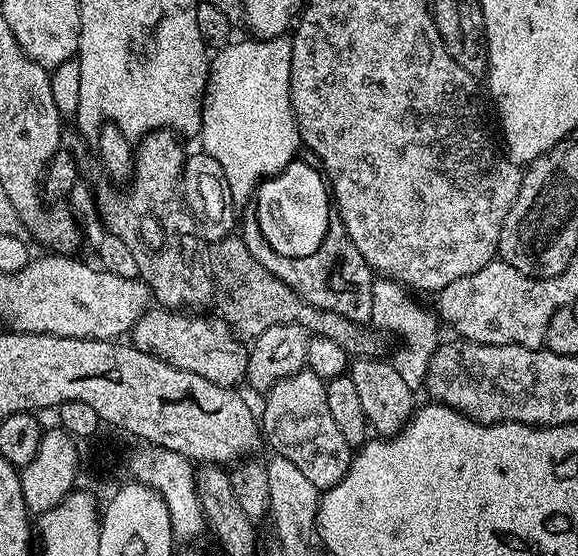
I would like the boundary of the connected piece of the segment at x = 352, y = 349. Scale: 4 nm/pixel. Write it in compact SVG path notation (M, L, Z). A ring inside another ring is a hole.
M237 234L213 244L208 251L208 262L210 276L214 279L214 303L222 314L219 315L221 322L230 326L237 339L252 341L260 337L264 329L272 329L272 325L295 323L306 328L311 335L329 337L336 345L340 345L340 349L344 349L346 355L354 359L381 359L391 354L392 339L387 332L349 320L332 309L306 303L284 281L262 267L249 251L249 245Z

